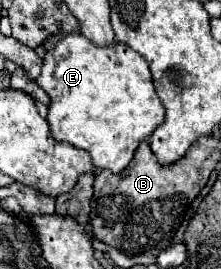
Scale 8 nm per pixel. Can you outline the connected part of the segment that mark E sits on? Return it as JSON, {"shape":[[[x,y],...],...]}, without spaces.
{"shape":[[[82,33],[46,39],[42,47],[46,55],[36,83],[50,97],[46,121],[52,137],[88,151],[94,167],[120,173],[138,143],[164,121],[164,105],[154,91],[146,59],[118,41],[98,47]]]}

